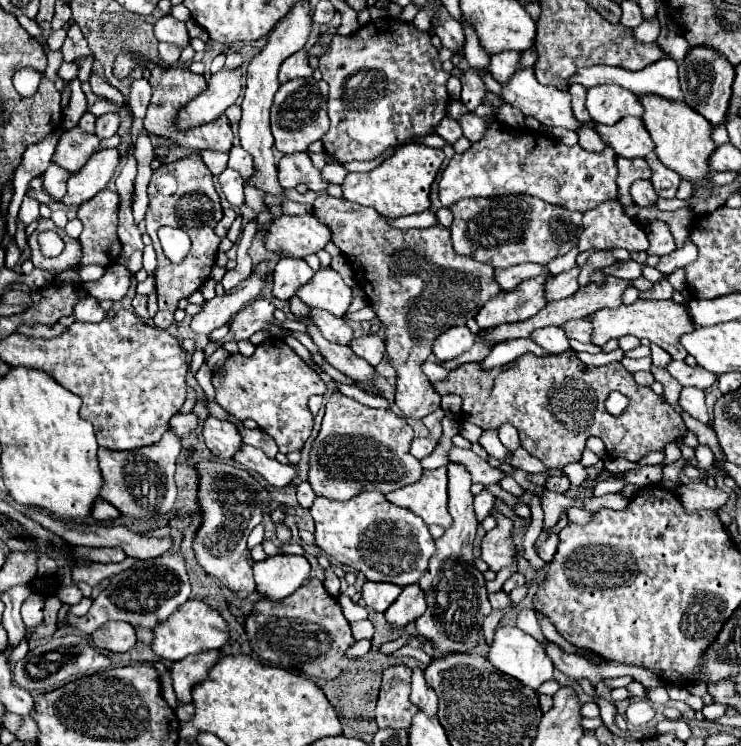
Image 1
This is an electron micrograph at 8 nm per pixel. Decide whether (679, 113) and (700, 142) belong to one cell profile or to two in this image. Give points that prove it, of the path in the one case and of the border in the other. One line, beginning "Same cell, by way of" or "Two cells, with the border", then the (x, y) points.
Same cell, by way of (698, 144)

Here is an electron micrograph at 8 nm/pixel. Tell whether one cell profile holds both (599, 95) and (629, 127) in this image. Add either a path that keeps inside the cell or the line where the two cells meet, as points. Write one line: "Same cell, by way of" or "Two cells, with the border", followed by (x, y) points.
Two cells, with the border (597, 125), (613, 126), (614, 124), (616, 124), (616, 122), (621, 121), (621, 119), (625, 117), (641, 117)

